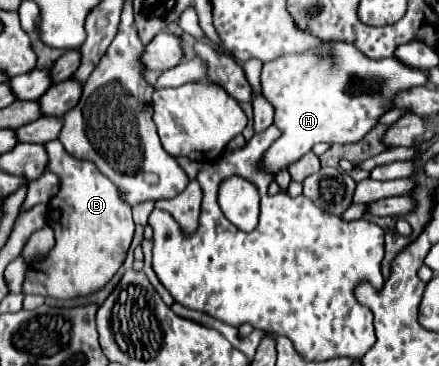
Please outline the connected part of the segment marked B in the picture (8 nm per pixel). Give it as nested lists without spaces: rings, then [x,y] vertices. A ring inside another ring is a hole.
[[[59,141],[45,143],[49,171],[59,177],[59,193],[49,201],[47,225],[55,231],[53,249],[35,263],[29,263],[23,283],[25,295],[53,299],[75,299],[103,289],[125,261],[133,239],[131,207],[121,201],[119,189],[91,161],[71,157]]]

